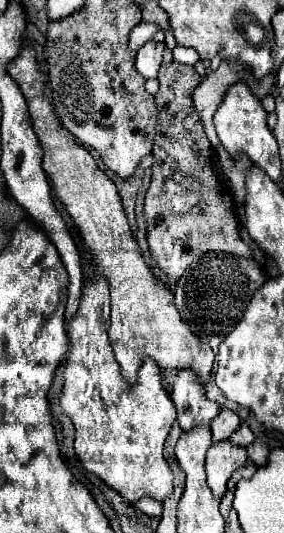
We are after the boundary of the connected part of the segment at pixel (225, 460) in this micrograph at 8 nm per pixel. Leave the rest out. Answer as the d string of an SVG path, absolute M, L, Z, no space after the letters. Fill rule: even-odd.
M230 441L214 443L206 453L206 473L208 473L208 485L212 489L212 495L216 499L224 497L226 483L232 477L236 469L248 463L246 449L232 445Z

